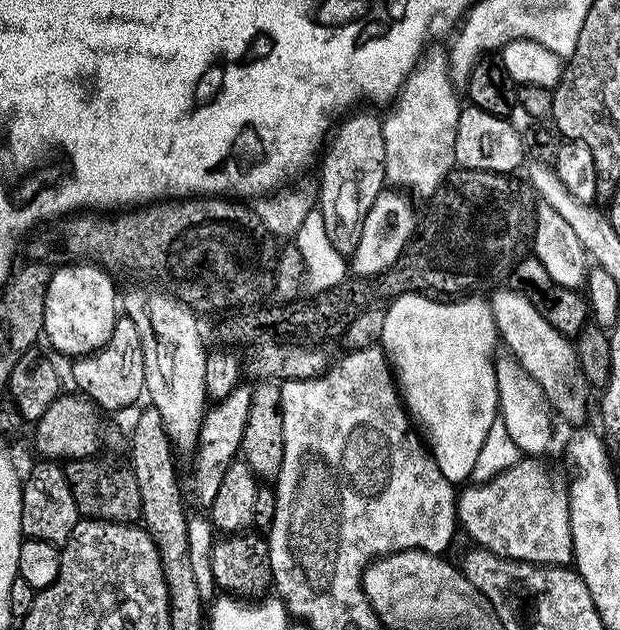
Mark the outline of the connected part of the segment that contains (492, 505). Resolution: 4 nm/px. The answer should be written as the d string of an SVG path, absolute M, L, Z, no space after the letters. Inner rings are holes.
M520 459L509 469L502 470L497 477L484 484L469 484L469 489L461 488L456 498L456 520L459 528L464 529L473 537L475 544L481 549L494 551L499 557L511 556L518 561L528 561L532 565L563 565L573 564L572 528L568 509L568 494L552 482L548 469L540 459ZM508 513L532 513L516 529L512 537L512 550L508 550Z

